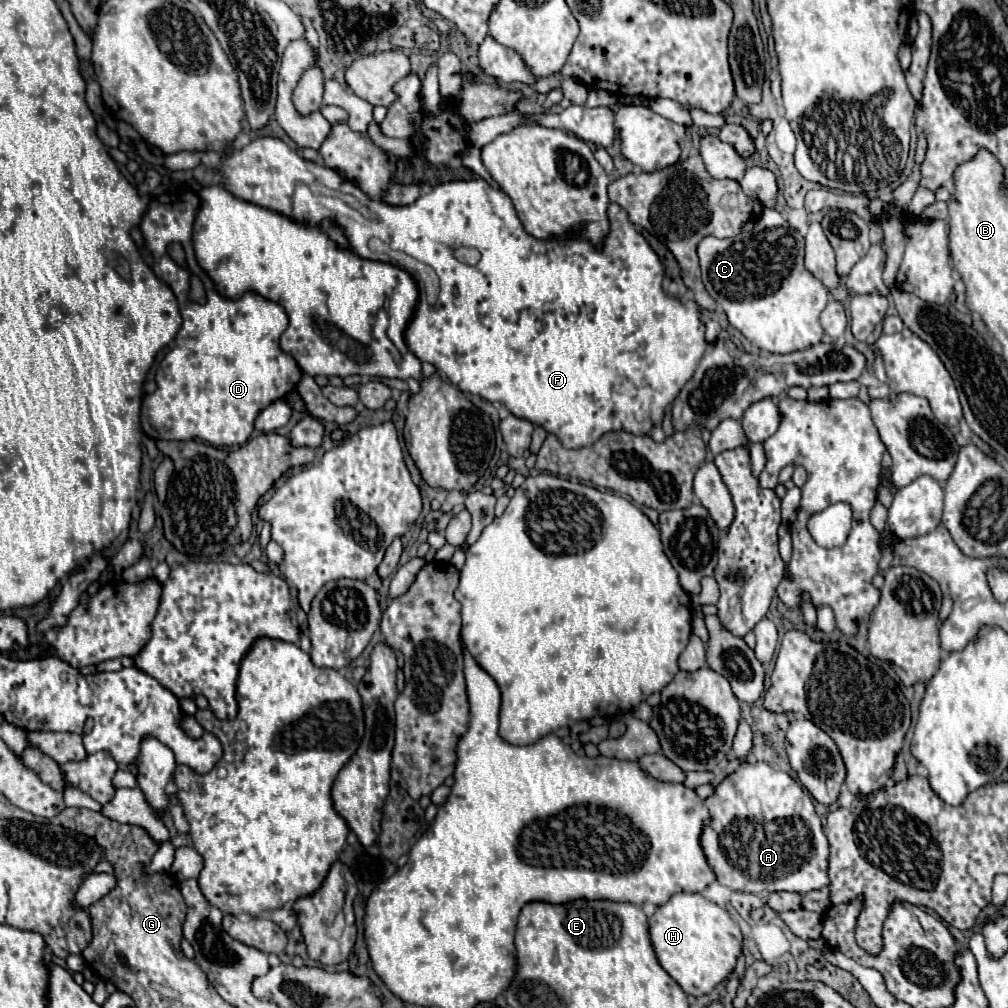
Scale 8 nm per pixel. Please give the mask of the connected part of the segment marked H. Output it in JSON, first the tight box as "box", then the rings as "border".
{"box":[649,894,743,996],"border":[[[677,894],[671,896],[667,904],[657,906],[657,912],[649,918],[649,934],[659,964],[689,996],[709,994],[719,982],[723,982],[735,970],[737,958],[743,954],[743,934],[739,926],[731,920],[725,908],[713,904],[701,894]]]}

